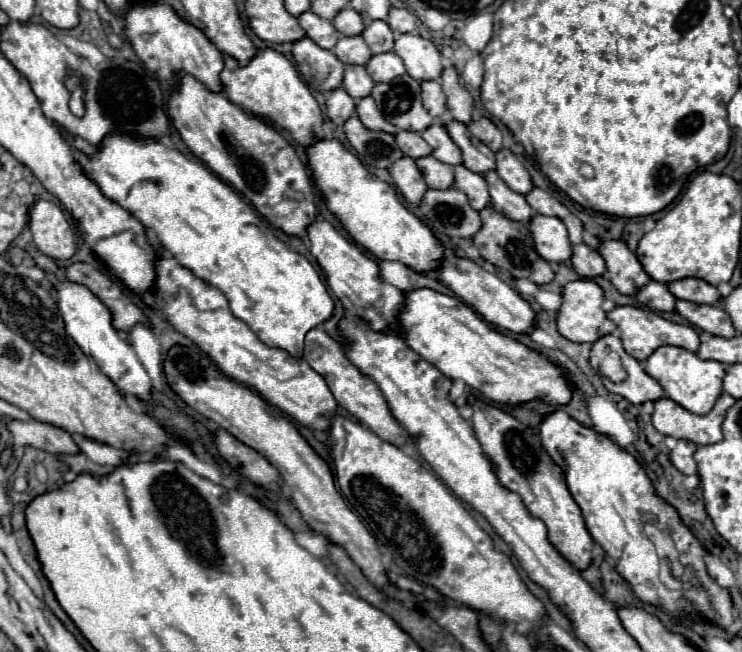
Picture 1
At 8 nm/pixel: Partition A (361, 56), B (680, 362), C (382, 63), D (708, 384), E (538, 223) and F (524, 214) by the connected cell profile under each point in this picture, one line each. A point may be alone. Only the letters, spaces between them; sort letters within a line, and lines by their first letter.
A
B D
C
E
F

